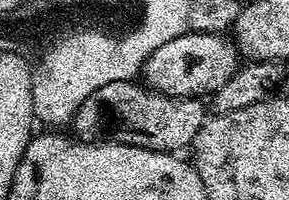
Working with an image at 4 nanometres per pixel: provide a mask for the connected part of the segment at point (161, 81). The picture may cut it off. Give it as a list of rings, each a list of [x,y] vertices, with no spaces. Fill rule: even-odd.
[[[187,32],[160,44],[156,52],[148,56],[148,60],[140,71],[140,78],[149,89],[157,94],[167,94],[173,98],[205,99],[213,96],[225,82],[240,68],[240,55],[233,41],[222,34],[196,34]]]

